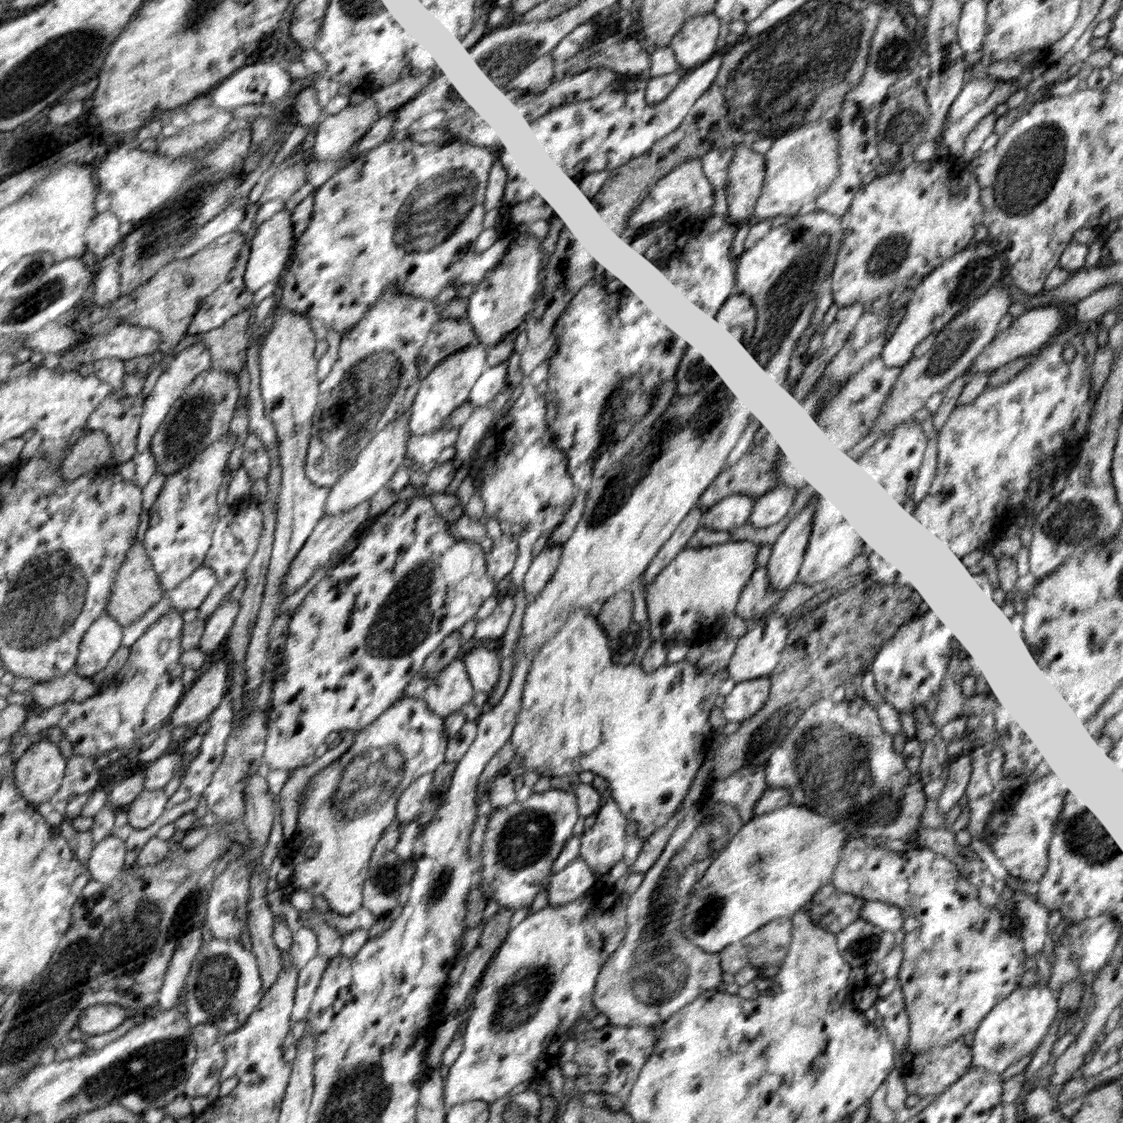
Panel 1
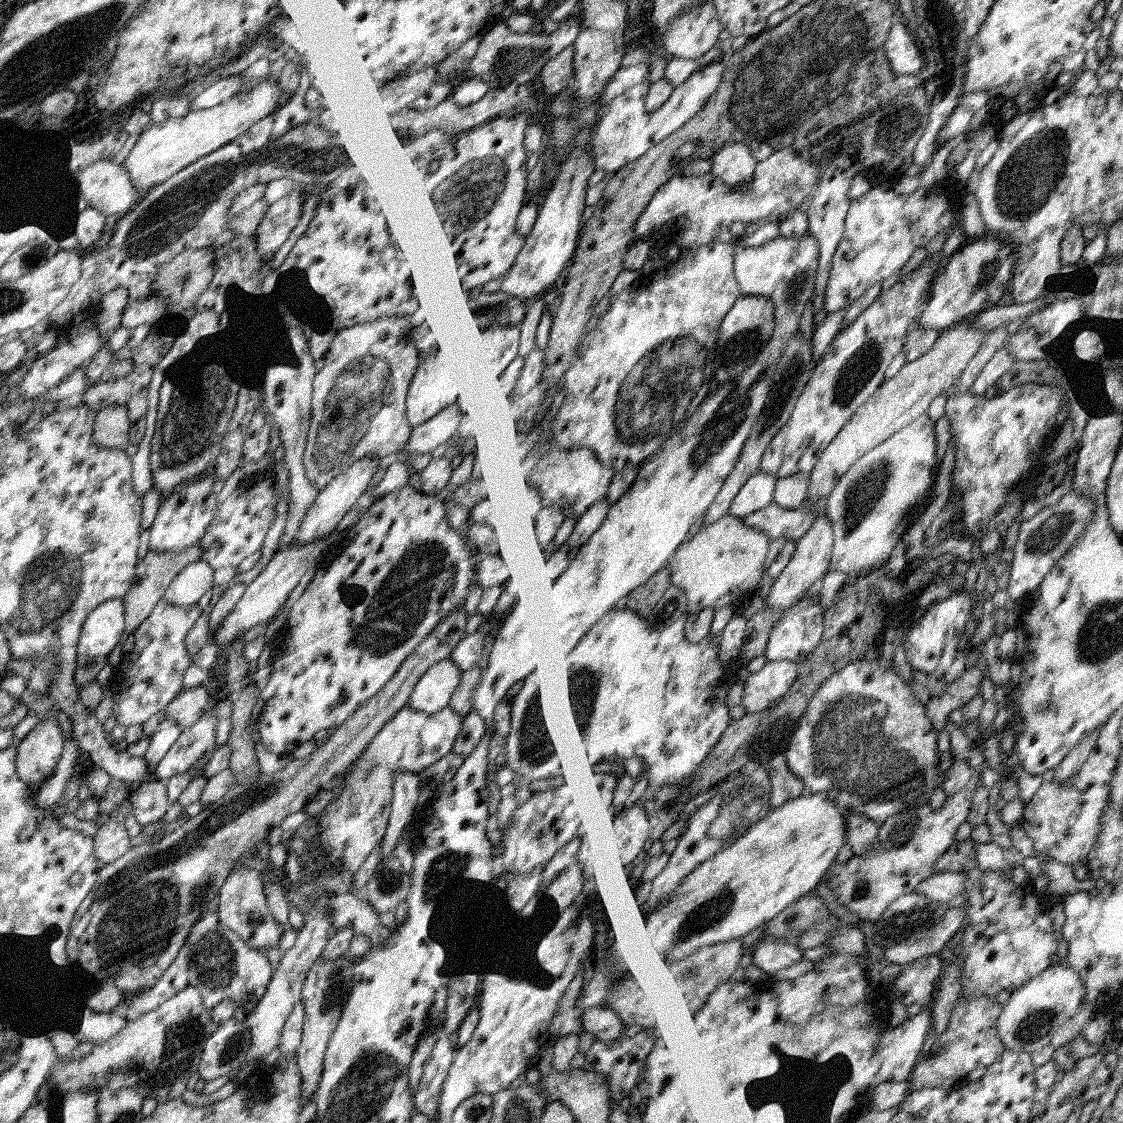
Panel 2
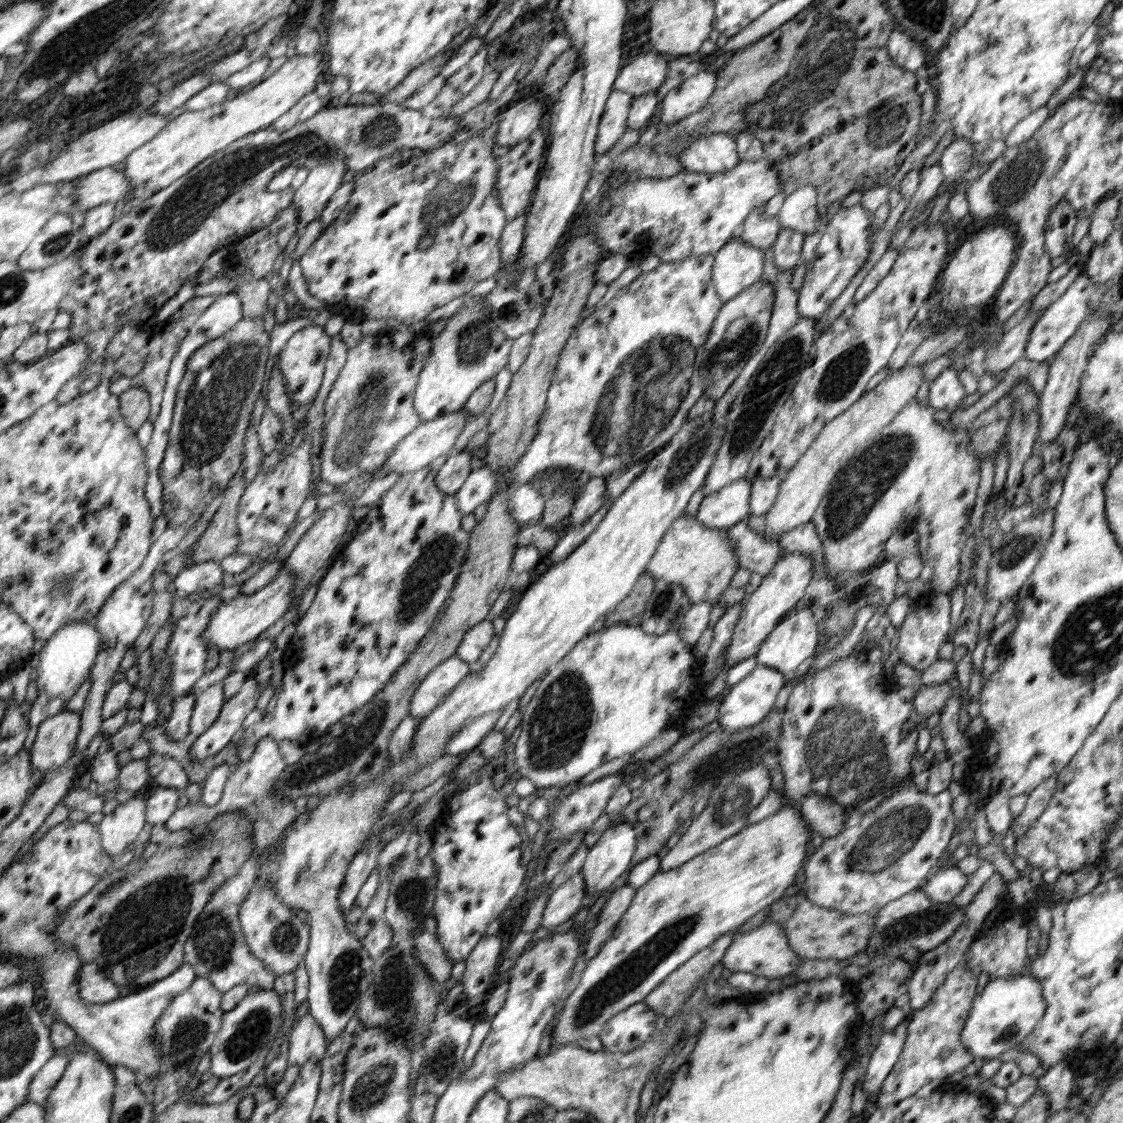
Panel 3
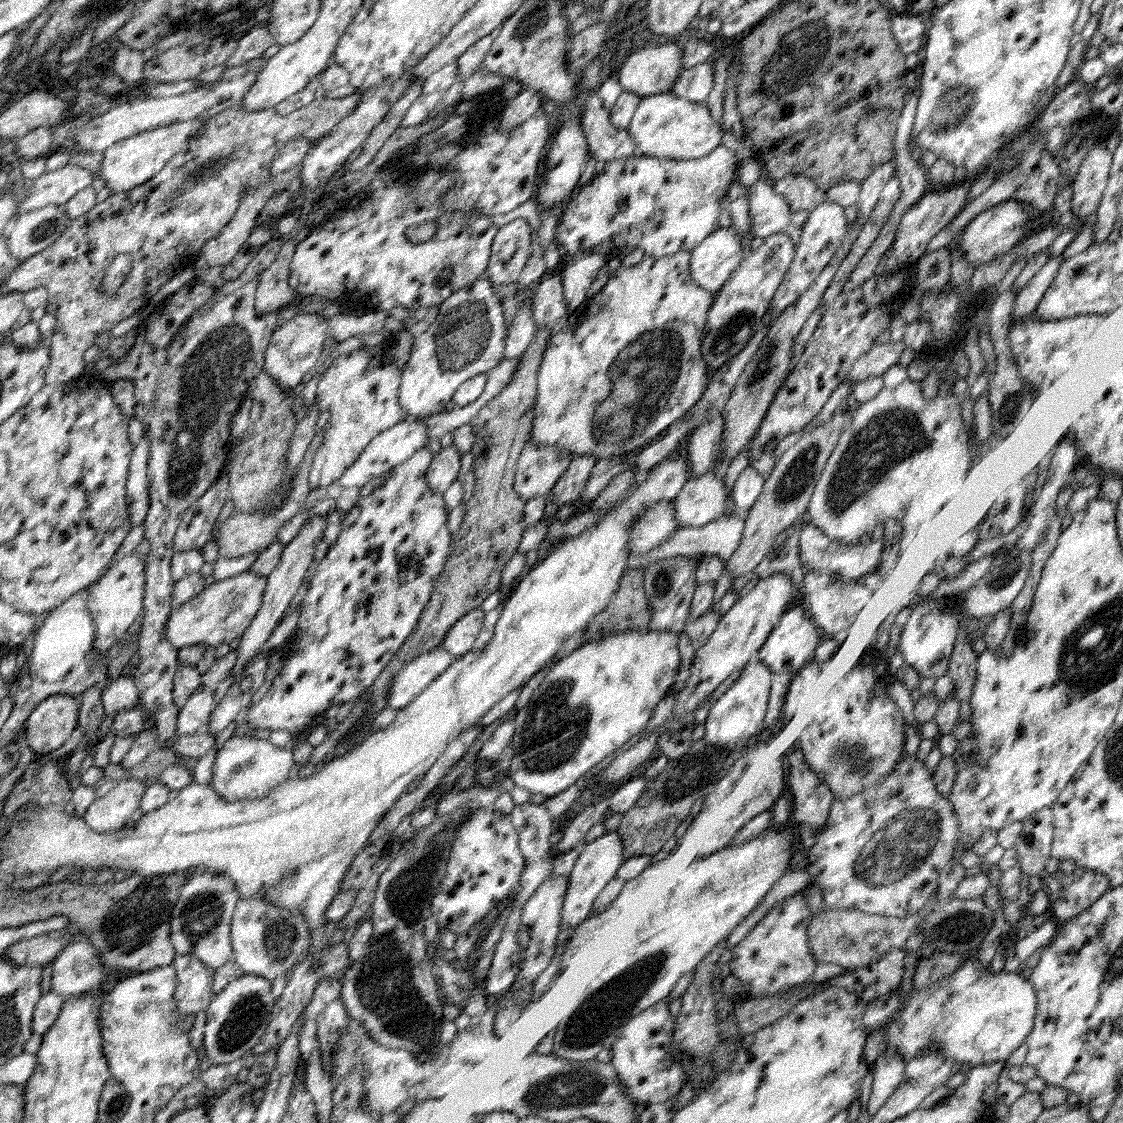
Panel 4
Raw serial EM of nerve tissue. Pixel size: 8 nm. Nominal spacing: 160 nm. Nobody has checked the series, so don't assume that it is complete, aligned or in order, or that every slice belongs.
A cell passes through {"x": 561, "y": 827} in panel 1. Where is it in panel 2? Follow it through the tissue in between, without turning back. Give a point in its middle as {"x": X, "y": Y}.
{"x": 542, "y": 825}

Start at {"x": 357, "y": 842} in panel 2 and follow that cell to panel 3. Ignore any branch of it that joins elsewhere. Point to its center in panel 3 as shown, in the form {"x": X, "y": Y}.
{"x": 468, "y": 739}

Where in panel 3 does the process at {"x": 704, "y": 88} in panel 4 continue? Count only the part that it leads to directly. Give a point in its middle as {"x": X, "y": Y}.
{"x": 696, "y": 93}

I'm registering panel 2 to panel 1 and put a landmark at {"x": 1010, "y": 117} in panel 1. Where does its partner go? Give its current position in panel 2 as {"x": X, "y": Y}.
{"x": 1015, "y": 119}

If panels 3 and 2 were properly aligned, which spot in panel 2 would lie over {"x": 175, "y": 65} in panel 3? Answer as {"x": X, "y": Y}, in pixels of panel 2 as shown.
{"x": 158, "y": 71}

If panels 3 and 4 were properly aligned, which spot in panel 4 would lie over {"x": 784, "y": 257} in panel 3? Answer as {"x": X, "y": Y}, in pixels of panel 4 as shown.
{"x": 771, "y": 246}

